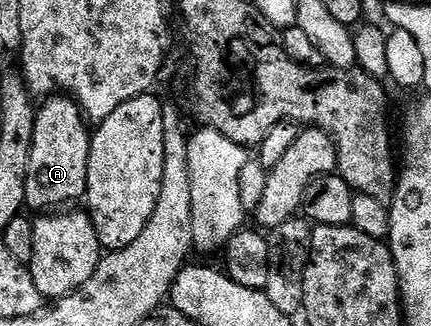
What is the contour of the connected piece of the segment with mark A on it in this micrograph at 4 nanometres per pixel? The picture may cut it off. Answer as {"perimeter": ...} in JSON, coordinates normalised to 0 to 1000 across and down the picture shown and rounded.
{"perimeter":[[[121,291],[88,325],[77,402],[77,463],[67,463],[67,525],[58,549],[60,638],[81,647],[128,647],[155,635],[162,617],[195,601],[202,586],[206,463],[213,399],[165,291]]]}

